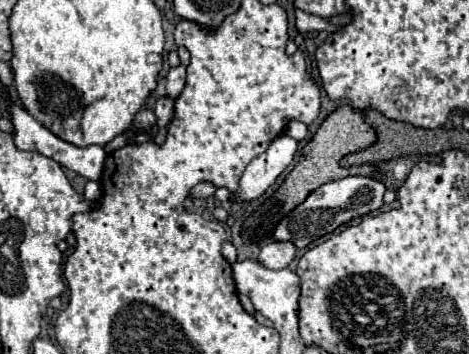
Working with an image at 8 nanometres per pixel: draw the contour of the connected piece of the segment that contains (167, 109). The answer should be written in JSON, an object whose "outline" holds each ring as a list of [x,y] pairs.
{"outline":[[[159,97],[157,105],[155,105],[155,115],[157,115],[157,123],[159,123],[159,131],[155,135],[155,141],[163,143],[163,137],[167,133],[169,123],[171,123],[171,117],[173,117],[173,99],[171,97]]]}

